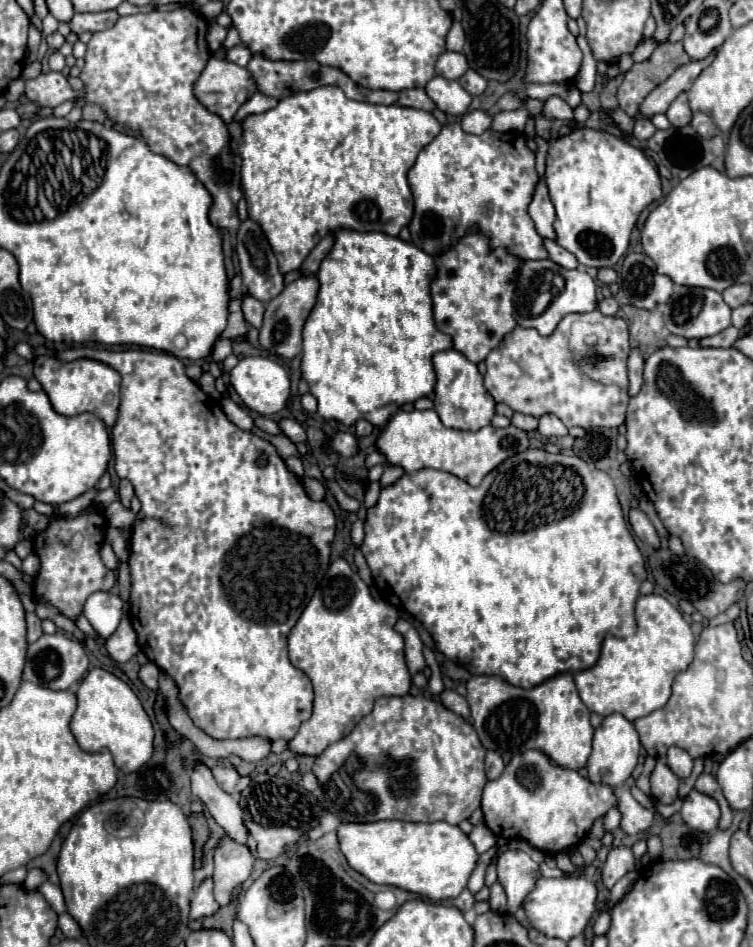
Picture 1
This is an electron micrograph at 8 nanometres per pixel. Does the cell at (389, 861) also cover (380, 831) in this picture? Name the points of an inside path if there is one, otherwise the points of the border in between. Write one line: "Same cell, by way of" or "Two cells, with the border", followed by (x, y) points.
Same cell, by way of (385, 846)

